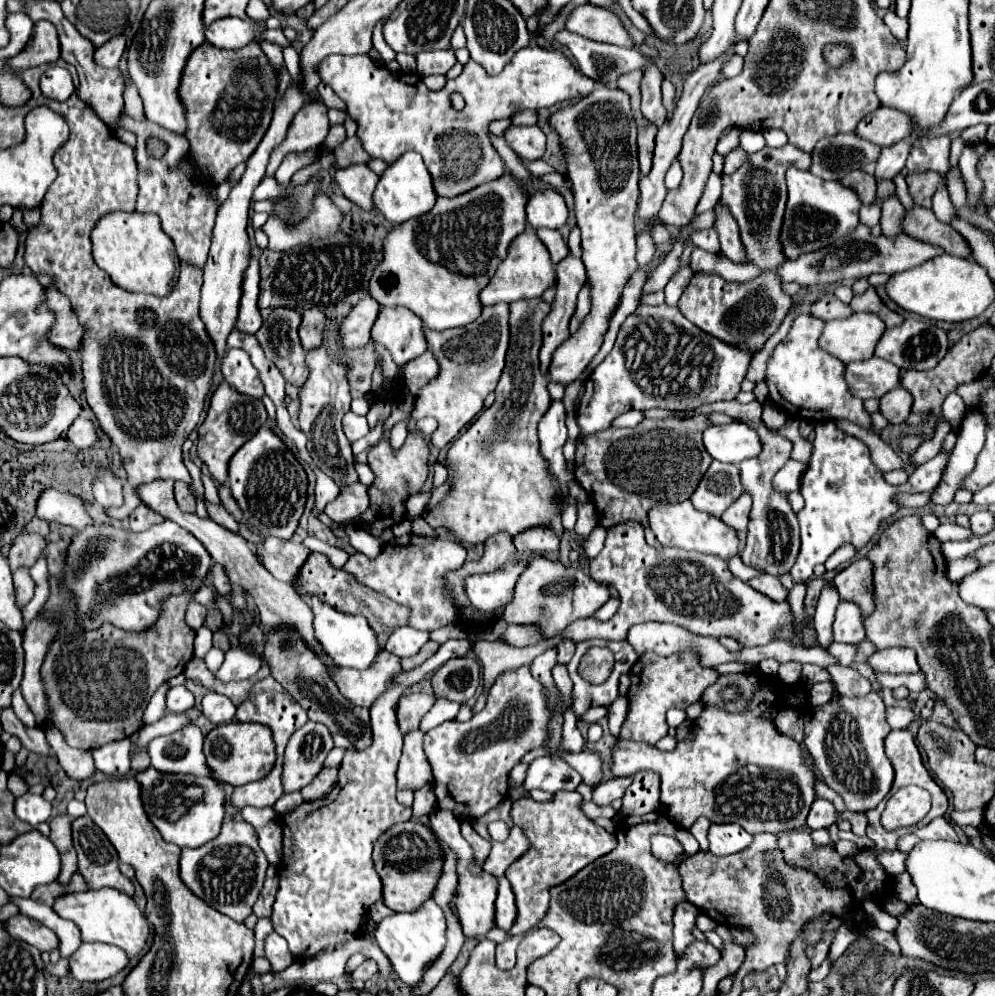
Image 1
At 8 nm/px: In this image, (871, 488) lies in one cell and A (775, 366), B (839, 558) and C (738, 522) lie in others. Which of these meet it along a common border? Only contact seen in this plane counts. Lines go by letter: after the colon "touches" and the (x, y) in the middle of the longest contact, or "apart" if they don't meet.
A: touches (825, 419)
B: touches (839, 546)
C: apart

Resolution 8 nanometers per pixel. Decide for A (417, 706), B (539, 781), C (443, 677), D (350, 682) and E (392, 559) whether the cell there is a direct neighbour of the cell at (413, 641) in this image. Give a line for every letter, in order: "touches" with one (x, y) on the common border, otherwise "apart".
A: apart
B: apart
C: apart
D: touches (392, 653)
E: touches (417, 629)

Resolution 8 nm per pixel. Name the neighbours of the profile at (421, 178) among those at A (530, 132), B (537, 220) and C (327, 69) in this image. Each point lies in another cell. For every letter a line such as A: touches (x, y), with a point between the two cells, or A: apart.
A: apart
B: apart
C: touches (423, 163)

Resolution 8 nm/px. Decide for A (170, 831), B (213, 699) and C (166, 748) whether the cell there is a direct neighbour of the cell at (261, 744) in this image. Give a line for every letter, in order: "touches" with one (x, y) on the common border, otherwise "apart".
A: touches (215, 781)
B: touches (225, 723)
C: touches (204, 757)

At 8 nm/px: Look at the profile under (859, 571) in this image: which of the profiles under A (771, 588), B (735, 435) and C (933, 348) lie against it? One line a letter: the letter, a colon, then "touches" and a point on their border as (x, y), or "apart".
A: apart
B: apart
C: apart

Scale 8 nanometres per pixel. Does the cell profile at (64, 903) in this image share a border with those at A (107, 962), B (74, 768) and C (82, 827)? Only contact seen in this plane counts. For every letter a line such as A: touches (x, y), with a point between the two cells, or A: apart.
A: touches (110, 944)
B: apart
C: touches (114, 888)

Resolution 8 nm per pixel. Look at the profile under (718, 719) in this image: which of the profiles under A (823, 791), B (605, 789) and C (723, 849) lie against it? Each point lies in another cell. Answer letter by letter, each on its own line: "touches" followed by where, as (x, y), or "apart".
A: touches (815, 789)
B: touches (623, 775)
C: touches (734, 823)

